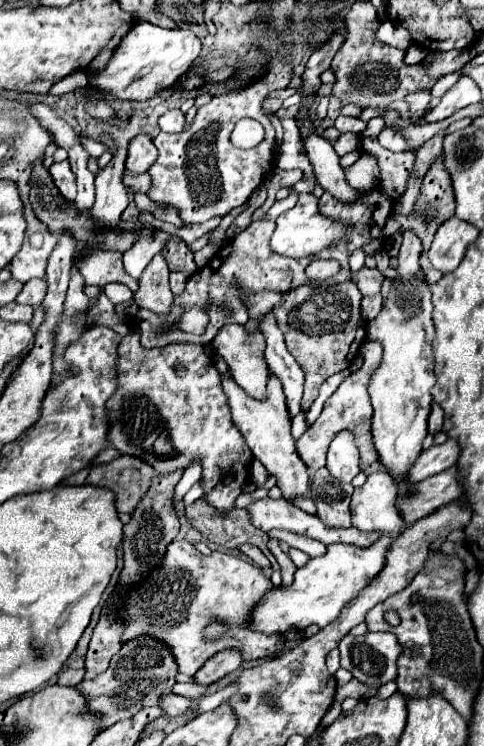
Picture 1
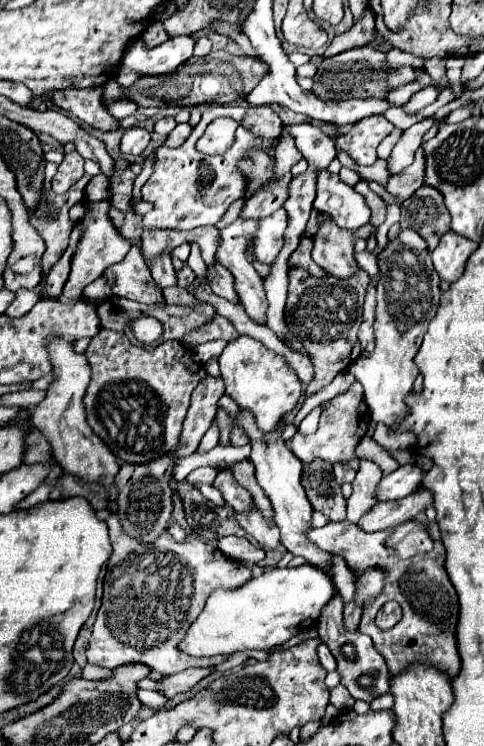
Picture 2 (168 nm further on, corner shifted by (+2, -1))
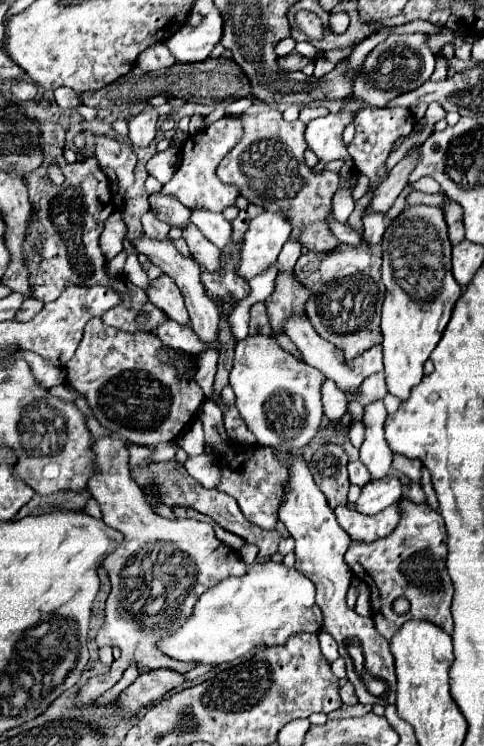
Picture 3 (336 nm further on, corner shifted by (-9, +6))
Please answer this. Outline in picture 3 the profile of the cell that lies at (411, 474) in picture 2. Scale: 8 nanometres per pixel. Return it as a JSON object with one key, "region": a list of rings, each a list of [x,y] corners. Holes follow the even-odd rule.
{"region":[[[394,475],[376,479],[374,483],[368,483],[362,487],[362,495],[356,501],[356,511],[364,513],[364,515],[374,515],[374,513],[386,509],[388,505],[400,501],[402,489],[404,489],[402,481]]]}

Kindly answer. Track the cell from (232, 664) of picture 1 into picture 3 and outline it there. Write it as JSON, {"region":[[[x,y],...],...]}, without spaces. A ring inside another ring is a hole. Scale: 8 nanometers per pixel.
{"region":[[[154,669],[154,671],[144,671],[130,687],[126,687],[118,701],[124,707],[124,713],[138,713],[142,707],[146,707],[150,701],[160,699],[172,689],[178,689],[180,685],[186,683],[186,675],[176,673],[172,669]]]}

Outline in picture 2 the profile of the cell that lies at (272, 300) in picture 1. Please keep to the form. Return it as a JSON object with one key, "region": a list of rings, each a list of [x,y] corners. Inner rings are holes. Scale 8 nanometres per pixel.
{"region":[[[211,264],[207,266],[207,280],[211,290],[221,296],[227,298],[231,302],[237,302],[237,294],[233,290],[233,276],[229,274],[229,270],[225,270],[221,264]]]}

